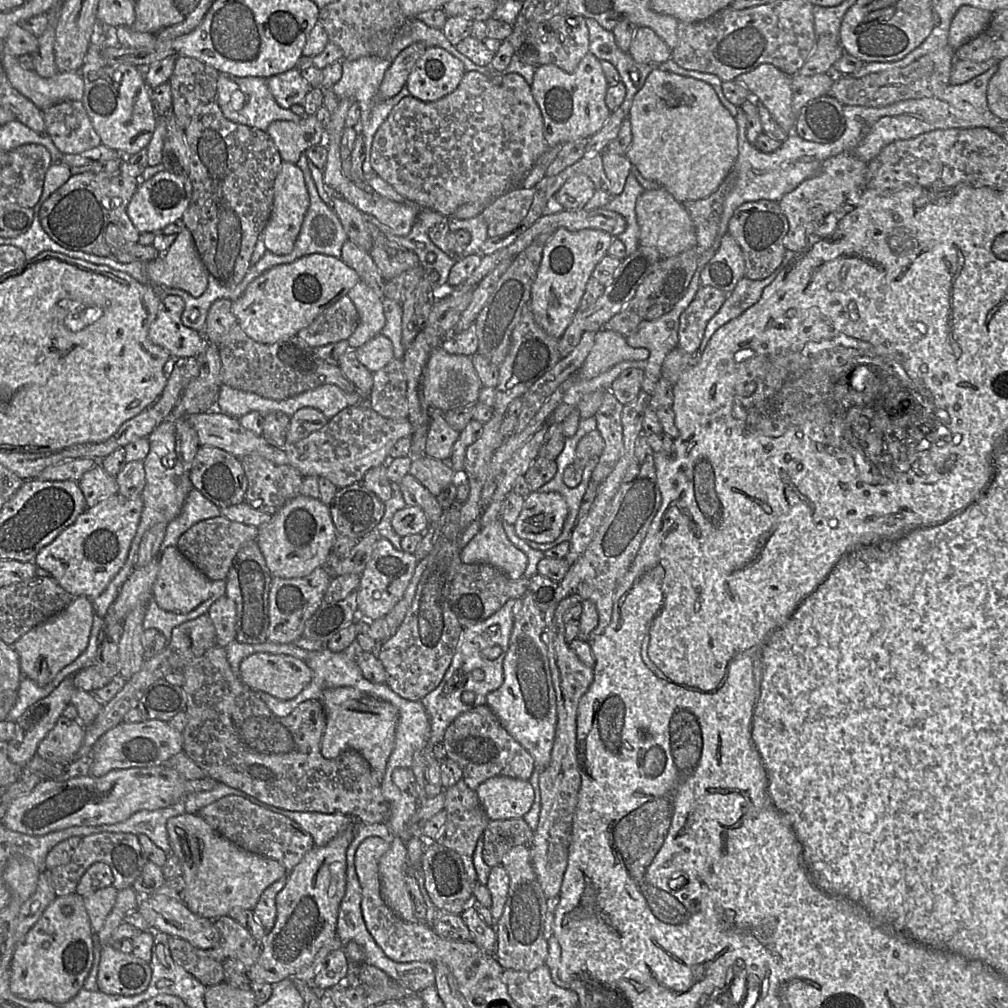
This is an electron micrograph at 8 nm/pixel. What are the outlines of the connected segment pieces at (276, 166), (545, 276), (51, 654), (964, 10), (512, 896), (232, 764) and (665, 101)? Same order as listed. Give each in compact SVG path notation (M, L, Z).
M216 102L199 107L183 133L188 147L192 195L182 220L192 234L195 248L209 275L222 285L237 285L251 267L255 244L271 216L274 182L281 169L282 158L266 131L230 121Z
M558 228L543 249L542 260L531 288L529 309L536 322L551 336L559 338L571 323L578 311L579 302L584 294L586 284L592 276L595 266L607 255L608 248L616 239L610 233L599 229L582 229L569 231Z
M79 596L62 611L21 636L13 647L19 655L23 677L32 679L40 686L53 681L64 667L72 663L87 648L94 614L93 602L85 596Z
M961 6L952 19L948 45L956 51L960 46L969 42L989 25L993 13L973 6Z
M528 844L512 848L502 858L501 866L508 873L509 889L503 913L495 923L497 948L494 957L504 970L533 971L545 963L548 955L545 924L549 899L531 864Z
M217 645L190 662L183 671L188 719L182 732L183 750L208 777L285 810L341 813L365 824L388 821L390 802L384 798L382 781L375 777L368 761L353 749L345 750L332 759L321 754L326 715L319 699L300 703L288 716L275 715L261 700L257 691L244 684L240 677L233 673L227 660L226 649Z
M655 68L647 76L643 86L635 94L629 114L626 118L630 121L632 131L632 141L625 156L632 163L633 168L645 179L657 182L661 188L668 191L676 201L683 203L686 201L701 200L717 190L729 172L734 168L738 156L738 126L736 119L722 104L714 88L701 80L674 74L668 71Z

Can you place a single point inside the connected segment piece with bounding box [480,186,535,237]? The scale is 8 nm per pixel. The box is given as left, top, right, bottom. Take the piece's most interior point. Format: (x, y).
(503, 215)

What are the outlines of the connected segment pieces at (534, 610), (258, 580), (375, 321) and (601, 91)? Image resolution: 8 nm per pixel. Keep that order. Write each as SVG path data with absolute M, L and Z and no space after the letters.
M530 593L522 598L521 609L514 616L514 623L503 659L503 683L486 696L485 705L497 716L507 732L534 758L535 768L543 771L550 763L557 725L557 697L552 682L548 657L548 636L544 612L534 602Z
M256 540L246 542L237 552L225 579L225 595L236 607L235 640L245 644L267 641L269 627L269 590L273 576Z
M362 280L352 287L347 295L359 314L358 326L347 341L351 349L357 349L381 333L385 325L385 315L381 298Z
M588 53L573 73L567 73L554 64L536 67L531 91L543 117L544 138L548 148L590 138L608 119L611 111L605 97L609 84L601 62L595 55Z

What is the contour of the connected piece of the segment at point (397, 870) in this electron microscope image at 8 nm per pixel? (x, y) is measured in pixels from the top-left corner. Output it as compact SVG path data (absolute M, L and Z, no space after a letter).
M395 836L378 864L381 895L386 905L406 921L416 921L412 896L406 884L408 875L407 843Z

